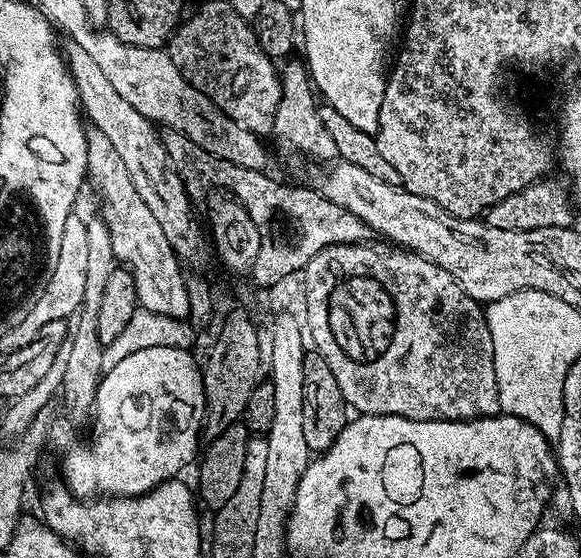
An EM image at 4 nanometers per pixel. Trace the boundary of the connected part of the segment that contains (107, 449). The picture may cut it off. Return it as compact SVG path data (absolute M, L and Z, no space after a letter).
M154 346L129 354L129 358L110 365L104 371L93 409L95 429L91 432L91 448L75 444L63 456L63 476L75 495L72 497L95 498L98 492L103 498L140 496L166 480L176 479L179 471L191 459L196 459L207 403L200 365L195 365L190 355L192 353L186 348Z

